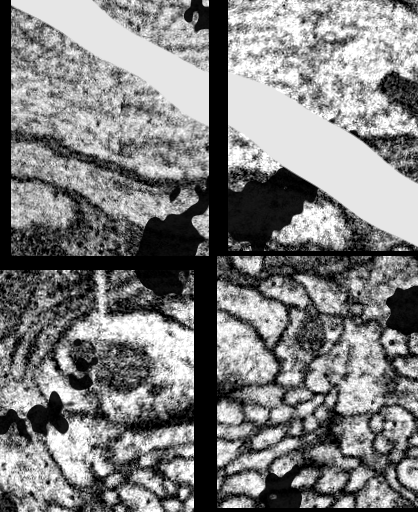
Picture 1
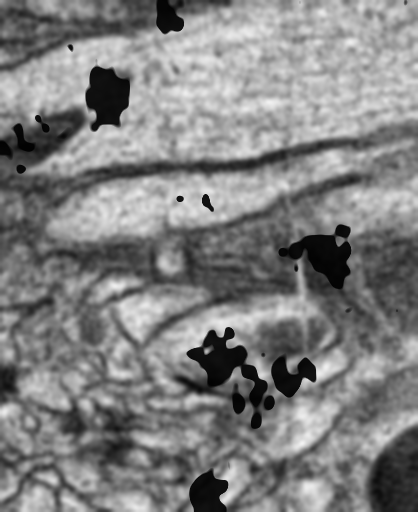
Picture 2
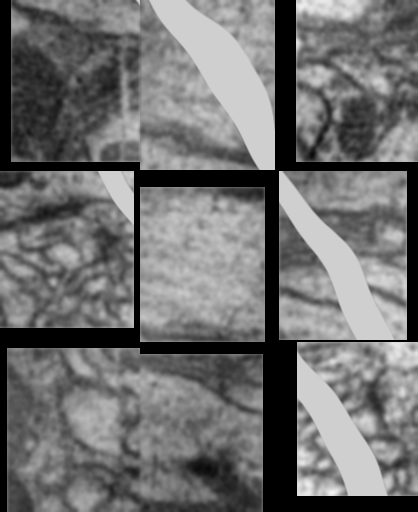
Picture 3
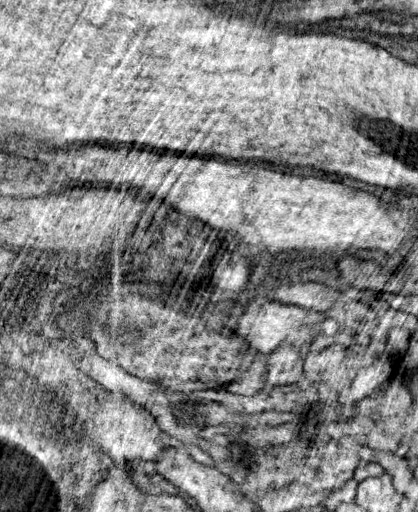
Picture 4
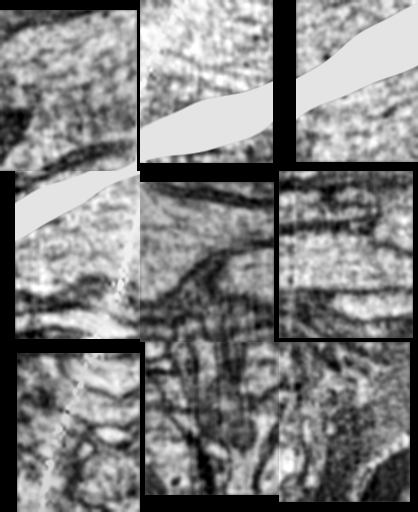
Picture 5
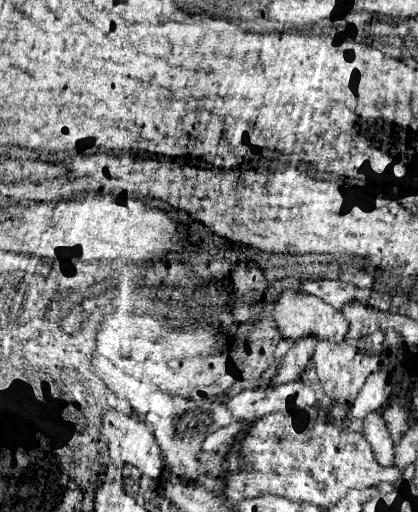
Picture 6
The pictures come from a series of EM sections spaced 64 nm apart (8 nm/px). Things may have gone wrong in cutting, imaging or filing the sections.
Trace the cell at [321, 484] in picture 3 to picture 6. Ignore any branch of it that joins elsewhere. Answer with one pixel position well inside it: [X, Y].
[268, 511]

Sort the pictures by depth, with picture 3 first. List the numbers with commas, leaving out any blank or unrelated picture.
3, 1, 2, 4, 6, 5

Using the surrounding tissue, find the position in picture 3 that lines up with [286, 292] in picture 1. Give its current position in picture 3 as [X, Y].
[328, 84]

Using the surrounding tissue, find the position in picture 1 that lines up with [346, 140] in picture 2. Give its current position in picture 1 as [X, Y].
[74, 155]

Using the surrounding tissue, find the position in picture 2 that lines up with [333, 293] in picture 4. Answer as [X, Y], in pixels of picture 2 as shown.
[77, 297]

